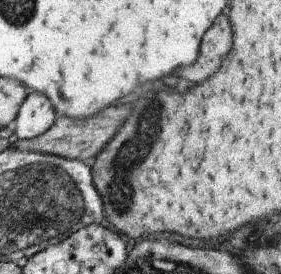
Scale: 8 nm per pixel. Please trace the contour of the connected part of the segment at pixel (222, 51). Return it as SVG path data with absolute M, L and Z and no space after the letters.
M219 16L213 28L203 36L197 62L187 66L187 70L175 70L175 76L187 78L191 82L207 80L219 68L223 58L229 54L231 46L233 46L231 24L225 16Z

